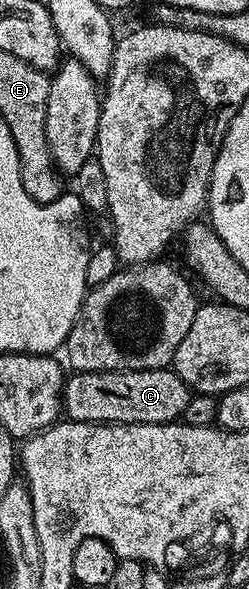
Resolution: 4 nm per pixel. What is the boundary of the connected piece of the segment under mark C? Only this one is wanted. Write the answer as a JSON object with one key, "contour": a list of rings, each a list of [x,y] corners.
{"contour":[[[169,368],[138,372],[73,372],[63,389],[63,412],[70,420],[92,424],[172,424],[181,420],[191,390]]]}

